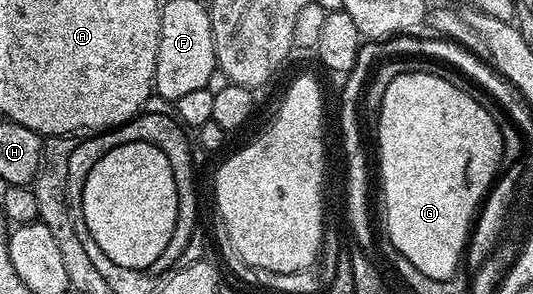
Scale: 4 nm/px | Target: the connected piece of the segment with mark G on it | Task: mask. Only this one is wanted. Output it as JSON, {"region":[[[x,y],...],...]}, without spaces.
{"region":[[[404,73],[384,89],[382,104],[378,110],[378,167],[382,170],[382,199],[386,202],[386,235],[395,247],[398,255],[403,255],[419,270],[420,275],[454,275],[460,271],[458,262],[463,262],[464,252],[468,247],[468,236],[476,219],[480,204],[486,199],[502,162],[502,138],[496,121],[483,106],[478,105],[469,90],[456,89],[451,81],[436,77],[432,73]]]}

